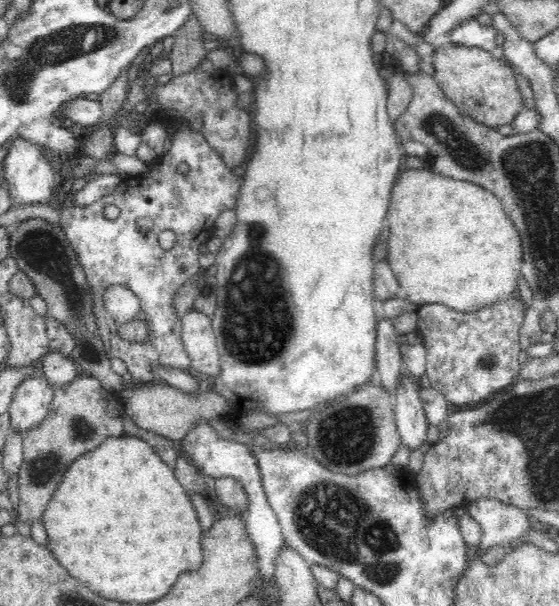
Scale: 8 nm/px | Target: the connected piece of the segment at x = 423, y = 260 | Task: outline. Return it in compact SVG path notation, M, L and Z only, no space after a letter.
M404 167L394 183L385 220L387 260L412 307L437 303L469 314L481 307L493 306L495 301L518 291L517 281L523 277L520 272L522 241L497 195L477 183L447 178L423 168Z

